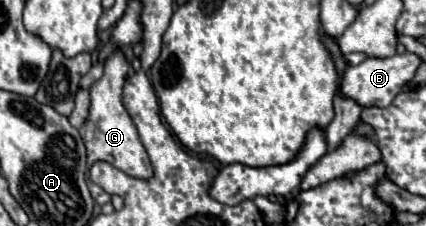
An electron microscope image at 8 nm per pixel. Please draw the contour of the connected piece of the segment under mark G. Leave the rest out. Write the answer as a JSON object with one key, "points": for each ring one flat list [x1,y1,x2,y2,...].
{"points":[[116,50,104,62,104,76,98,82,94,82,90,88,90,110,88,110,88,118,84,126,80,128,80,134,88,150,88,164,106,160,128,176,152,176,154,172,152,172,150,158,140,142,140,136,132,118,122,106,122,86,124,86,126,74,128,74,128,60,122,50]]}

